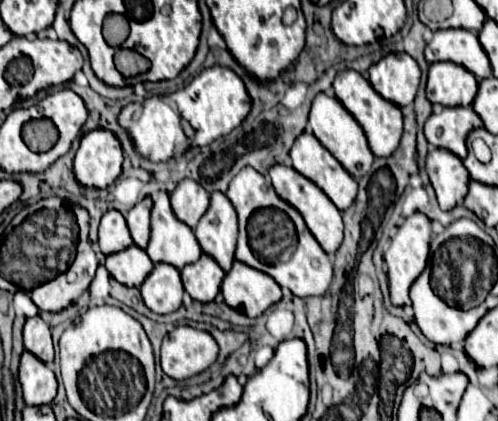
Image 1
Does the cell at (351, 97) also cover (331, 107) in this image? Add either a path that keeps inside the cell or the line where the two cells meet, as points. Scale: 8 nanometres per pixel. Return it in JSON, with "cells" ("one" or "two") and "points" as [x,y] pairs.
{"cells":"two","points":[[333,94],[353,115],[353,118],[359,122],[376,157]]}

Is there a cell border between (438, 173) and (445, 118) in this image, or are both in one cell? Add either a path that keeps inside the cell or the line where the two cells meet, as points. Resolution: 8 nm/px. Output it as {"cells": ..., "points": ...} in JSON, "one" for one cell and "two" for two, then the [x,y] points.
{"cells":"two","points":[[431,146],[437,148],[445,148],[445,150],[449,150],[449,152],[456,154],[457,156],[459,156],[459,158],[462,159]]}

